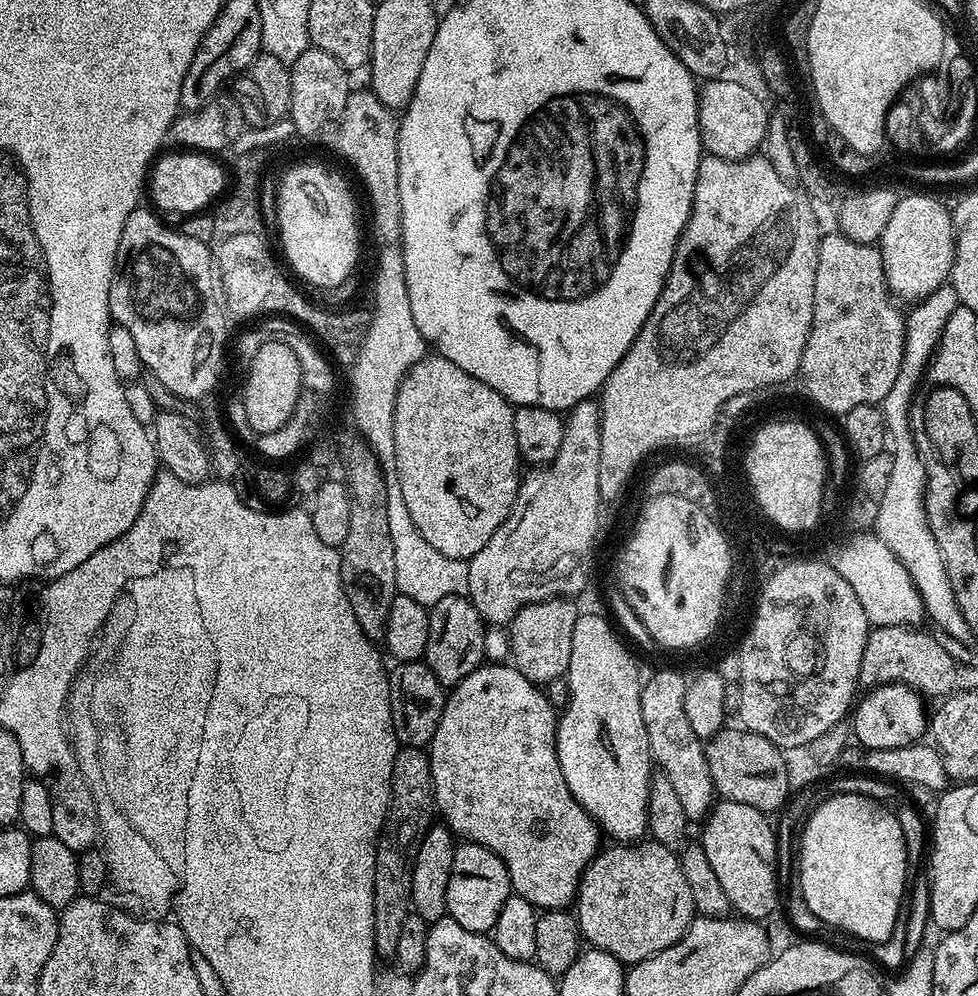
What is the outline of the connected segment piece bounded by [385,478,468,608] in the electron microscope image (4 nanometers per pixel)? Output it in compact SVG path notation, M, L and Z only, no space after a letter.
M390 478L385 481L387 488L387 521L390 523L390 536L394 543L395 576L397 591L414 598L424 607L448 596L465 595L468 591L468 566L463 560L446 558L426 542L402 499L399 480Z

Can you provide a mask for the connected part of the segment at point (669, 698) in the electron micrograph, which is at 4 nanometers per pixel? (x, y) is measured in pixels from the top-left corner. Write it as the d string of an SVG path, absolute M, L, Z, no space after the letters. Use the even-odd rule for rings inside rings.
M664 668L643 681L640 690L642 702L642 722L646 722L648 748L652 752L655 767L670 780L675 793L682 802L689 821L700 822L707 817L714 803L714 789L710 778L710 768L706 766L706 744L686 719L686 690L688 680L672 668Z

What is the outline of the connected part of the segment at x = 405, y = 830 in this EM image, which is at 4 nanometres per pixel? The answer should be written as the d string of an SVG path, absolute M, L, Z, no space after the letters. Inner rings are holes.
M401 747L394 758L392 797L374 858L374 942L377 957L395 957L402 925L408 916L413 915L414 858L418 858L418 846L422 846L422 838L434 823L435 812L436 795L427 751L423 748Z

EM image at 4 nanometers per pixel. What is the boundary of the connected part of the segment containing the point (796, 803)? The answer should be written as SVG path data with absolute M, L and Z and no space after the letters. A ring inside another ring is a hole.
M844 774L848 776L836 776L833 780L820 780L817 784L812 784L809 788L800 788L791 793L790 799L779 813L778 831L776 834L776 850L778 853L778 879L783 885L782 896L792 907L792 920L796 923L796 928L804 932L808 928L810 913L804 905L804 896L800 893L798 883L798 841L804 830L804 823L808 820L808 815L818 807L823 800L828 800L831 796L842 794L858 794L859 796L871 796L872 799L881 802L887 801L887 796L891 794L893 785L883 778L877 778L871 774Z

